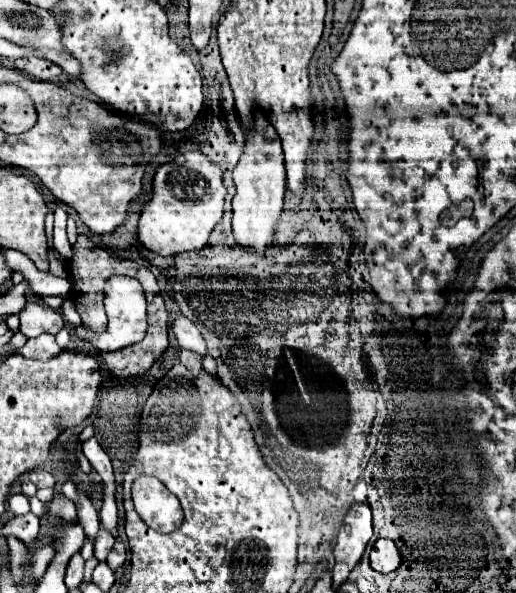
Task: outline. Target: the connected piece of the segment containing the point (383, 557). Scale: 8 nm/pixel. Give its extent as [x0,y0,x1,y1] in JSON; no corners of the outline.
[370,539,402,573]

